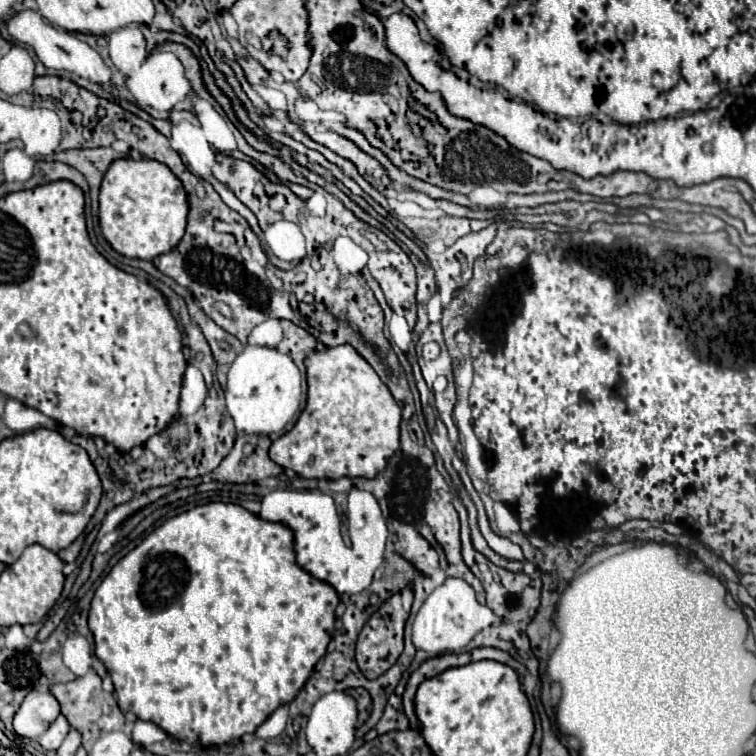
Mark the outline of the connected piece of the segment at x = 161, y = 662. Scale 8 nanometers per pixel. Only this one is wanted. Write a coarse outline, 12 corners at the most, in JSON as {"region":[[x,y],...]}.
{"region":[[237,504],[91,600],[119,708],[225,746],[291,702],[339,594]]}

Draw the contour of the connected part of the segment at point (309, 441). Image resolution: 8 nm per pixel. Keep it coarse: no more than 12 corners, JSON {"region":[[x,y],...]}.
{"region":[[349,344],[305,358],[307,404],[269,456],[375,478],[401,408]]}

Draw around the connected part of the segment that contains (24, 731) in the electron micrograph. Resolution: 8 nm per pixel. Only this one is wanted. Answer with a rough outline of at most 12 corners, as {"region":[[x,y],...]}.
{"region":[[33,690],[13,726],[21,738],[39,738],[59,714],[51,692]]}

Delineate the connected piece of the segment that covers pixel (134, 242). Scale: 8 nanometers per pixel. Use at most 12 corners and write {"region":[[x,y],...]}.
{"region":[[157,160],[103,176],[99,226],[123,256],[155,260],[185,234],[183,184]]}

